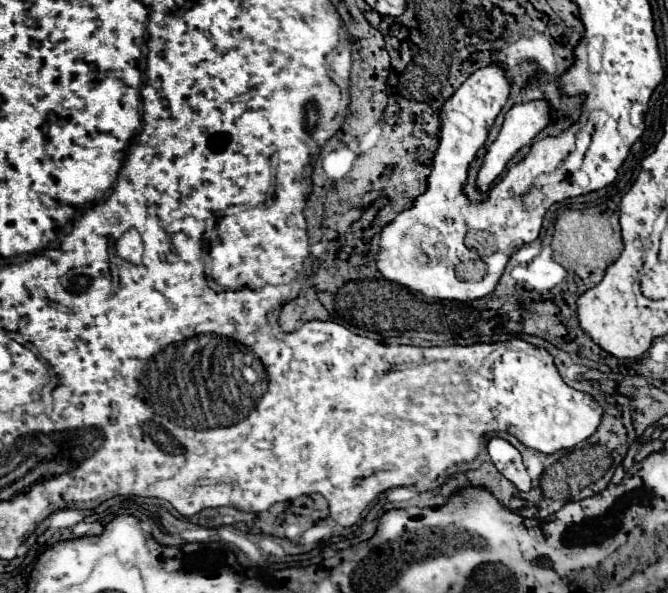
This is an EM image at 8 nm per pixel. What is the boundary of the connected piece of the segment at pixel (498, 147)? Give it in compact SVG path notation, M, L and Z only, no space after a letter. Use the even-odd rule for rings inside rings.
M517 103L513 109L509 109L505 113L505 121L503 121L503 127L501 127L501 133L499 137L495 139L495 143L489 147L487 155L485 155L485 161L483 161L483 167L479 171L479 177L477 177L477 185L481 191L487 191L487 187L497 179L497 175L501 175L501 171L505 169L507 161L523 147L523 145L531 145L531 141L535 139L535 135L547 125L547 105L545 103L527 103L527 105L521 105Z

